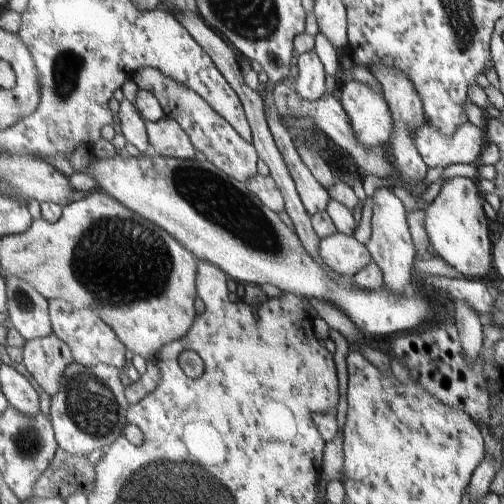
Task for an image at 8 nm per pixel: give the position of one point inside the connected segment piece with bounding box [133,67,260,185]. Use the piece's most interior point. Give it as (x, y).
(214, 137)

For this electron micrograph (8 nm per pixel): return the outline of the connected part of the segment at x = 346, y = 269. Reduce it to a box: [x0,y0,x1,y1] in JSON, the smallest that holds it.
[319,233,373,279]

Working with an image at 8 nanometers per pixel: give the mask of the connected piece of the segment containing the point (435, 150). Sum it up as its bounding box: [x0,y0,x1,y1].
[414,121,486,168]

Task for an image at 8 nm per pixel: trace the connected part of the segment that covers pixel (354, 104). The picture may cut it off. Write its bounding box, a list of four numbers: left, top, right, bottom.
[340,80,394,148]

